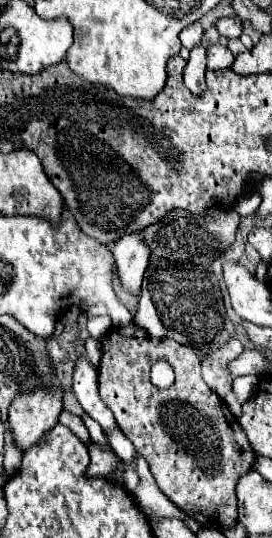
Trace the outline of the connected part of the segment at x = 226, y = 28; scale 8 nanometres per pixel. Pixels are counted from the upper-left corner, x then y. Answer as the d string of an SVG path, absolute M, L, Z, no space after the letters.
M225 17L225 19L219 19L219 23L217 23L219 33L229 39L237 39L243 31L241 27L243 27L243 21L239 17Z

